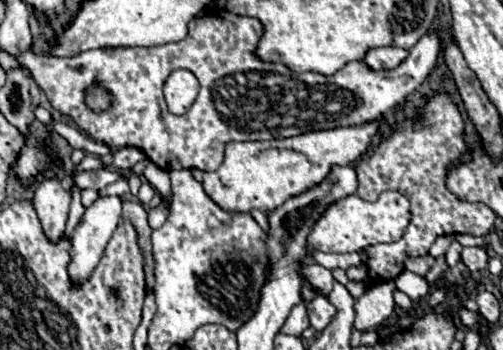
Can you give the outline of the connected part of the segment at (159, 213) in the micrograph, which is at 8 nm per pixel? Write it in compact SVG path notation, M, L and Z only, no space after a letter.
M162 203L162 205L158 205L156 209L150 209L150 213L148 213L148 223L150 223L152 229L158 229L158 227L166 221L166 217L168 217L168 207Z

